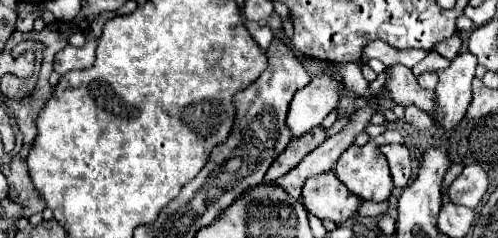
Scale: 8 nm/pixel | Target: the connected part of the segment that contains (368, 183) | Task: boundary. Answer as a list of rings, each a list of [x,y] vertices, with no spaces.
[[[388,129],[384,135],[380,137],[374,137],[370,139],[370,143],[366,143],[364,147],[356,147],[352,145],[350,149],[346,149],[342,153],[342,157],[338,159],[336,163],[336,177],[348,187],[348,191],[352,191],[354,195],[358,195],[360,199],[370,199],[370,201],[386,201],[394,189],[394,183],[392,183],[392,177],[390,177],[390,169],[388,169],[388,163],[386,163],[386,157],[378,151],[380,145],[384,143],[399,143],[404,144],[404,137],[394,131],[394,129]]]

